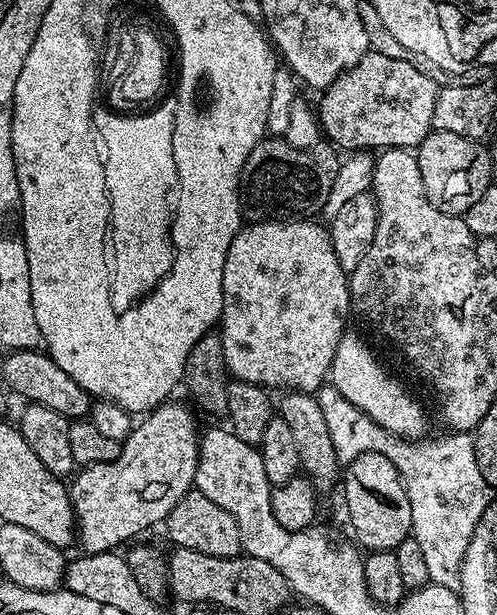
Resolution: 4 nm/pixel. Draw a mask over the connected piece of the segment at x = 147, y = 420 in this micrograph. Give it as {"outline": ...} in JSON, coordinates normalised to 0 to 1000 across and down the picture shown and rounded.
{"outline":[[[332,654],[306,665],[288,678],[290,683],[268,694],[262,707],[241,724],[241,741],[229,751],[179,754],[151,769],[153,782],[141,787],[145,828],[153,837],[157,885],[171,899],[221,898],[239,893],[239,885],[256,886],[272,880],[280,865],[306,859],[312,852],[328,854],[342,829],[376,800],[388,798],[394,785],[394,759],[402,743],[404,704],[394,702],[394,683],[386,678],[388,665],[376,655],[346,657]]]}

